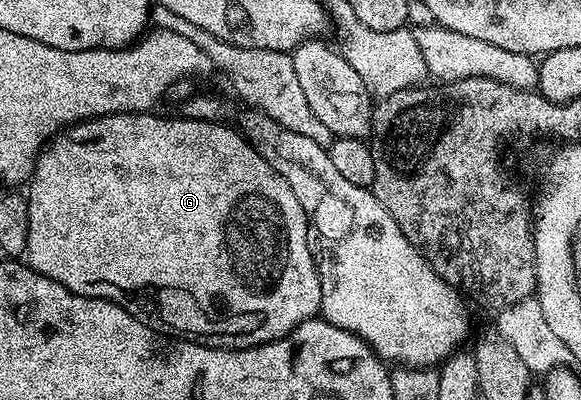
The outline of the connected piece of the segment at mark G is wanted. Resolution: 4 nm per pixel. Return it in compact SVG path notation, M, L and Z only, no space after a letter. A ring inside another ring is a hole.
M143 111L140 113L113 113L107 117L91 117L88 121L80 121L76 125L63 129L39 152L34 162L34 176L28 182L30 210L28 211L28 247L24 257L30 268L36 270L40 275L44 275L48 279L68 287L68 291L72 291L76 295L102 297L105 301L114 301L117 305L122 305L133 317L138 317L141 321L145 321L150 328L158 330L163 335L173 335L178 339L193 339L199 345L211 345L213 349L250 349L254 345L267 345L269 341L288 336L296 327L300 327L300 323L315 320L319 316L322 307L318 266L315 265L308 247L306 212L304 207L300 207L300 199L296 199L296 194L292 191L292 187L288 187L284 175L280 175L272 168L246 142L246 138L242 136L237 128L231 127L229 129L228 126L222 125L223 123L218 121L192 121L189 119L173 121L170 117L157 117L156 114L157 112L154 111Z

